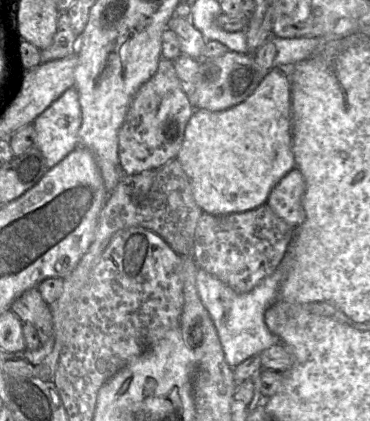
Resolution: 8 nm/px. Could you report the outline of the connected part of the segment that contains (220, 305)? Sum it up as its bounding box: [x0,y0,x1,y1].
[197,251,289,368]

